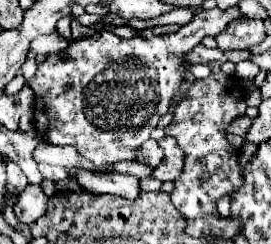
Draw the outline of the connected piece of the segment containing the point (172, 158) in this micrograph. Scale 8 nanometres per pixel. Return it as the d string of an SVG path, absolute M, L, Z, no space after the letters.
M171 136L161 138L157 144L163 148L165 156L163 156L161 164L157 168L153 168L151 178L157 178L161 182L169 182L169 180L173 182L183 170L183 154L181 154L179 146L175 146L175 140Z

